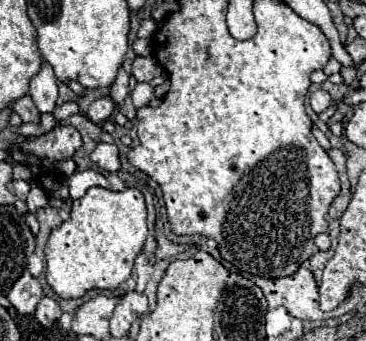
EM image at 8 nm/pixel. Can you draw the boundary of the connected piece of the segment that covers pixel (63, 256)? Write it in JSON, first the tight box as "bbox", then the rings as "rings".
{"bbox":[45,186,147,298],"rings":[[[93,186],[87,190],[83,198],[73,202],[71,220],[63,222],[57,230],[53,230],[47,240],[45,246],[47,284],[61,298],[81,298],[91,288],[117,290],[119,284],[131,276],[133,260],[141,252],[145,240],[147,240],[147,208],[145,208],[143,192],[137,188],[123,188],[117,192],[117,190]]]}

